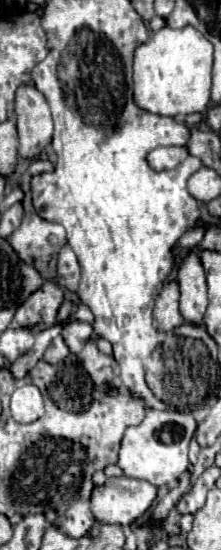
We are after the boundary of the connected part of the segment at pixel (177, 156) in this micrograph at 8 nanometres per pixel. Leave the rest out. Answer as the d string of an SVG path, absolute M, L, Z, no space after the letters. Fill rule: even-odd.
M156 147L150 155L148 155L148 163L152 169L156 171L164 171L164 169L174 169L178 163L182 163L188 157L186 147Z

